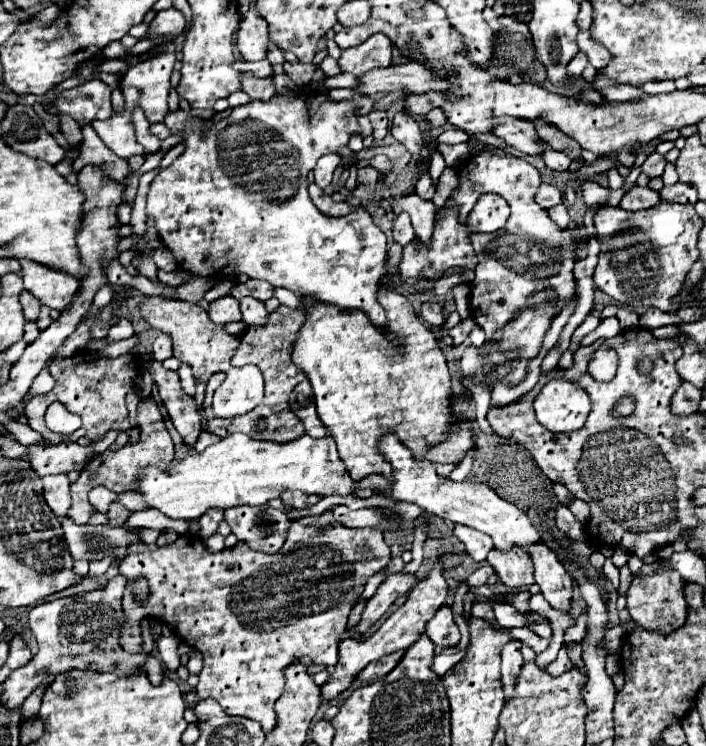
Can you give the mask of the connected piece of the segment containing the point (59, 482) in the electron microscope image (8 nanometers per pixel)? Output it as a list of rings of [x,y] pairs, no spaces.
[[[65,474],[45,476],[43,478],[43,496],[49,504],[49,508],[57,516],[65,516],[71,506],[71,492],[69,492],[69,480]]]

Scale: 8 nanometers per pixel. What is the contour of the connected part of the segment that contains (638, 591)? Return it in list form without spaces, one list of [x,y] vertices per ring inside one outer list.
[[[667,560],[644,564],[634,576],[627,591],[627,610],[639,626],[647,630],[659,630],[663,634],[679,628],[685,622],[683,618],[687,616],[687,604],[683,598],[683,582],[679,573],[667,566]]]

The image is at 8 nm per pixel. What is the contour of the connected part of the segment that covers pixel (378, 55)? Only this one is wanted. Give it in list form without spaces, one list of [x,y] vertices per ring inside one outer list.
[[[373,34],[363,44],[343,50],[339,58],[339,68],[355,76],[363,76],[373,68],[385,68],[389,64],[391,64],[391,40],[383,34]]]

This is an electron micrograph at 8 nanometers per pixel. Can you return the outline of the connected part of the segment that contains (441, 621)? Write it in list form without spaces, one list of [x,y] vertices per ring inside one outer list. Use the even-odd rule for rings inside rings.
[[[443,604],[439,606],[439,610],[435,612],[435,616],[427,622],[425,626],[425,634],[439,646],[455,646],[459,642],[459,628],[453,620],[453,612],[451,606]]]

